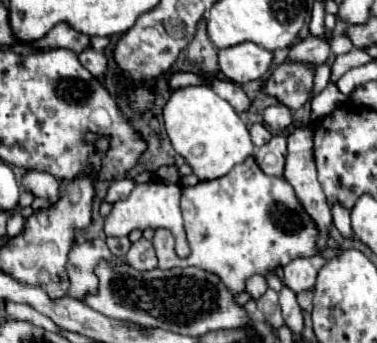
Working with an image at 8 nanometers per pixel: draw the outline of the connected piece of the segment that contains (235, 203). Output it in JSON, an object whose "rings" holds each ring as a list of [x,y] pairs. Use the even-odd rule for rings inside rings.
{"rings":[[[250,157],[244,163],[236,165],[228,175],[214,179],[214,181],[200,181],[196,187],[182,187],[182,215],[184,215],[184,229],[190,243],[190,255],[178,257],[174,249],[156,249],[158,253],[158,267],[172,269],[172,267],[190,267],[196,265],[204,271],[216,273],[232,293],[244,291],[244,281],[256,273],[268,275],[278,265],[290,263],[294,257],[306,255],[324,255],[326,259],[334,257],[340,249],[316,249],[316,227],[298,203],[292,187],[286,179],[270,177],[262,173],[256,161]]]}

